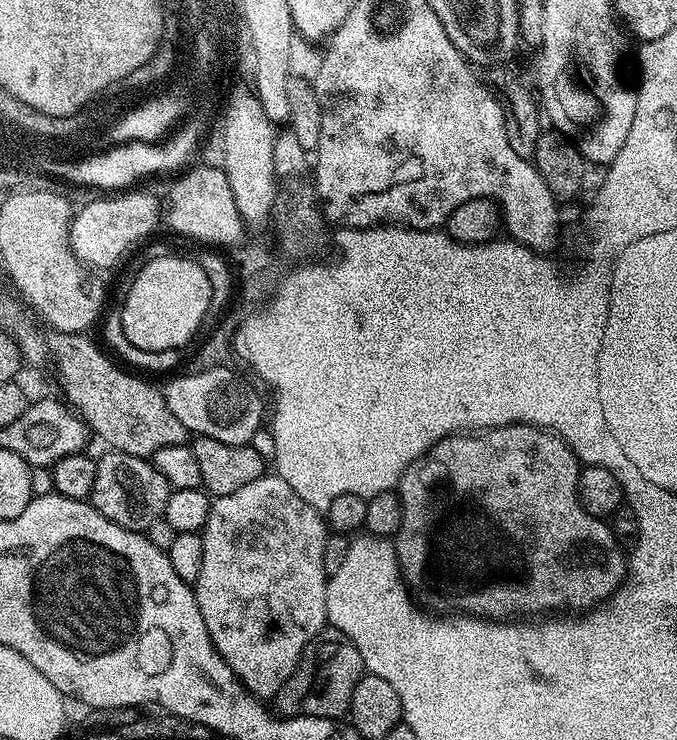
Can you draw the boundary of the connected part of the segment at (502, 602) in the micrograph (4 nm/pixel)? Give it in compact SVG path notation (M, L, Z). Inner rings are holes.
M504 424L501 428L480 430L475 434L457 434L440 440L415 464L411 464L402 474L398 485L398 495L402 502L402 526L398 526L394 543L400 572L404 575L408 591L429 613L478 616L493 622L508 622L513 618L540 618L545 614L583 614L610 599L628 575L628 560L625 549L612 532L611 523L607 519L590 515L582 506L578 494L581 467L572 447L564 439L534 424Z

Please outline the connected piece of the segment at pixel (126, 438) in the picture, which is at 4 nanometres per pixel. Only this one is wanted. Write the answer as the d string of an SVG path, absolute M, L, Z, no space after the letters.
M49 331L46 336L48 355L51 363L56 363L56 376L64 391L63 399L75 409L89 429L95 435L97 432L108 443L109 449L145 458L162 450L162 446L188 444L189 430L178 422L178 418L174 418L174 410L170 410L163 391L147 384L143 375L123 372L115 364L117 361L90 337L79 332L54 331Z

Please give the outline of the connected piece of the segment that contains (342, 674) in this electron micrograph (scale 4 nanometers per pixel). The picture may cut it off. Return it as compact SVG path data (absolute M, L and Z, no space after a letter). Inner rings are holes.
M328 626L308 643L294 674L286 678L282 690L274 698L274 708L281 717L326 716L340 718L352 706L354 686L358 686L366 669L362 654L342 630Z

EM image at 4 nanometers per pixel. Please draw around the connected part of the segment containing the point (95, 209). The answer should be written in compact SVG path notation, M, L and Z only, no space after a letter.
M124 190L119 194L108 194L105 200L92 200L88 205L76 208L72 225L68 231L70 246L74 254L83 264L87 264L93 270L100 268L112 268L139 240L144 240L156 228L156 223L162 220L162 204L155 200L148 192L134 192L136 190Z

